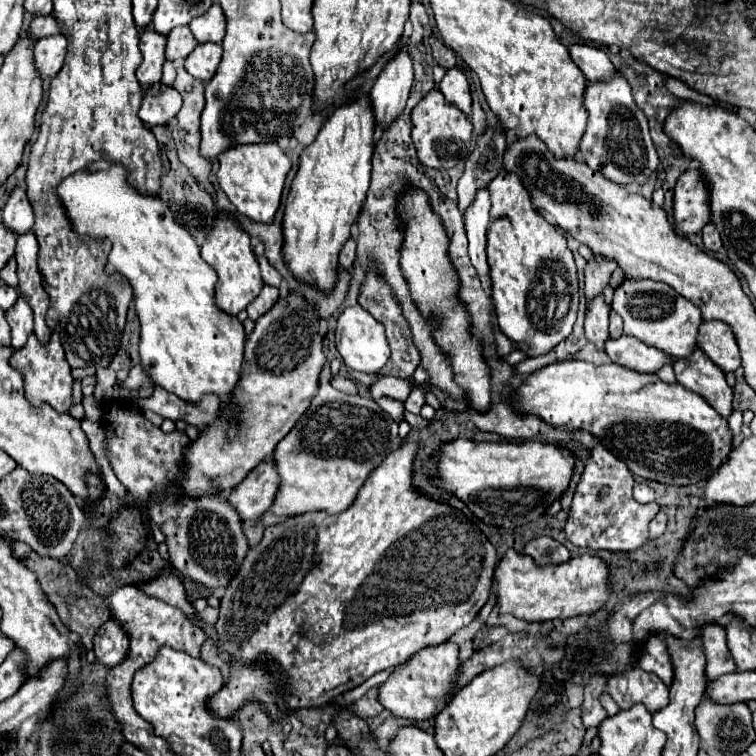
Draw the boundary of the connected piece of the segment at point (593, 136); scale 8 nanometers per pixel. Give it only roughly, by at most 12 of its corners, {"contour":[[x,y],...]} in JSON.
{"contour":[[625,77],[589,83],[579,151],[615,183],[647,183],[659,155]]}

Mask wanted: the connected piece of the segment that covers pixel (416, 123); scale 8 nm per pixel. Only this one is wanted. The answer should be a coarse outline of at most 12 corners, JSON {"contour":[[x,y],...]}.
{"contour":[[431,89],[411,111],[419,161],[451,169],[473,123]]}

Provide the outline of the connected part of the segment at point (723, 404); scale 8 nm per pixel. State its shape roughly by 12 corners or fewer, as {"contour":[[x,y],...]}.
{"contour":[[701,351],[673,363],[677,383],[723,419],[733,413],[725,373]]}

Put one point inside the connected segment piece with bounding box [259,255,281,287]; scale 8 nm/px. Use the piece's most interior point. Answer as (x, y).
(268, 272)

